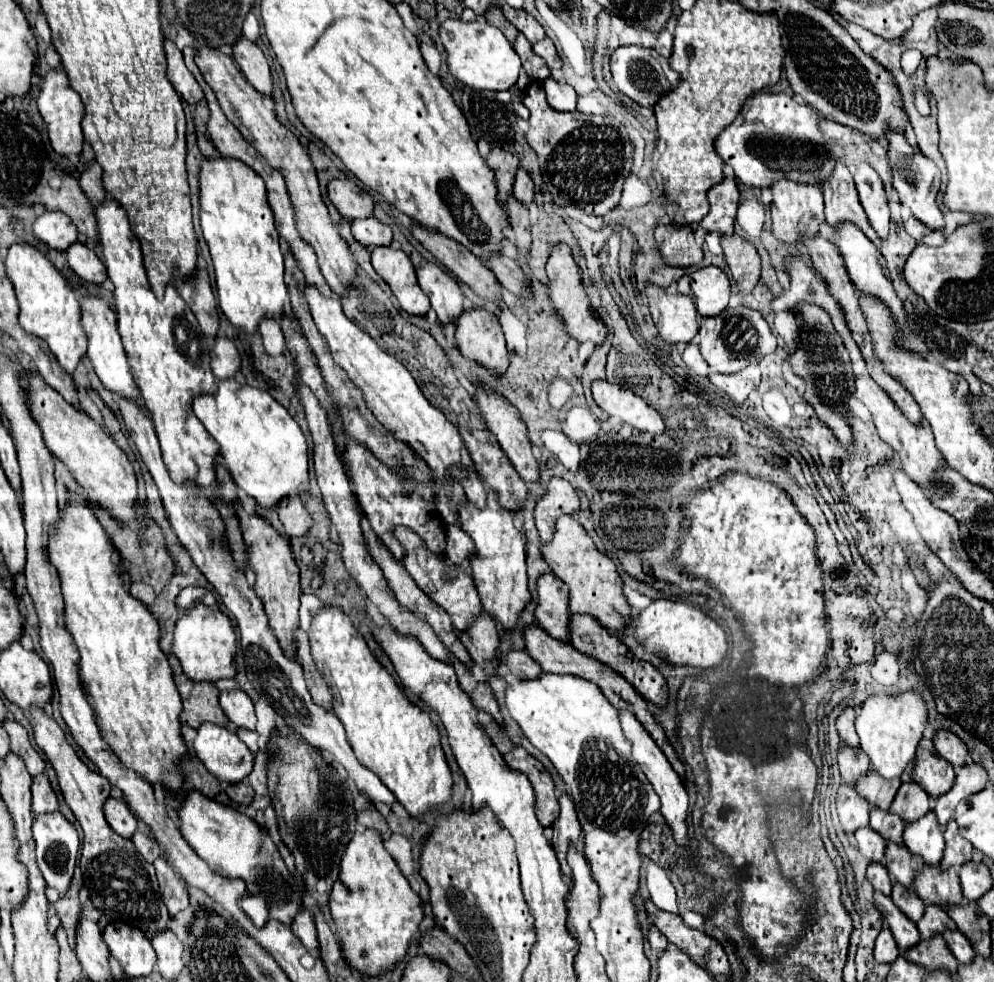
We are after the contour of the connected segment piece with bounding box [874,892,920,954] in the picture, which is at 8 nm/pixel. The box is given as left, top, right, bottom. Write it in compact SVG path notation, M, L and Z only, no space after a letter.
M876 892L874 894L874 900L876 900L876 908L880 910L882 918L886 920L888 928L892 930L894 938L896 938L896 944L900 948L900 954L904 954L906 950L914 948L918 942L920 942L920 934L916 930L916 924L912 924L892 902L892 898Z

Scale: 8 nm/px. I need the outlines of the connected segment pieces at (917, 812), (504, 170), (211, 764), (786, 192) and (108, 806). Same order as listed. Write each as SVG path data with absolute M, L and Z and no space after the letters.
M914 782L902 784L890 806L890 812L898 814L908 824L916 822L930 812L930 796Z
M494 148L488 156L488 166L494 170L494 176L496 176L496 188L498 188L498 202L504 206L504 202L510 198L510 190L514 186L514 174L520 166L518 158L500 150L500 148Z
M204 722L194 740L194 752L220 782L242 782L254 766L254 756L238 736L218 724Z
M782 178L774 182L772 186L772 230L774 236L780 242L796 244L802 238L810 238L818 232L818 226L824 222L824 202L822 202L822 190L818 184L802 184L794 182L790 178Z
M110 796L106 800L106 804L104 804L104 816L106 816L106 822L114 828L116 834L120 834L124 838L130 838L134 834L138 820L130 812L130 808L124 802L118 802L114 796Z

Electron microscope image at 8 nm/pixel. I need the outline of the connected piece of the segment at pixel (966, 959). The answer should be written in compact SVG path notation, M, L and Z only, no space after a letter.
M946 930L942 936L944 936L950 952L954 954L954 958L956 958L960 964L970 964L970 962L974 960L976 954L974 954L970 942L962 936L962 932L958 932L958 930L954 930L954 932Z

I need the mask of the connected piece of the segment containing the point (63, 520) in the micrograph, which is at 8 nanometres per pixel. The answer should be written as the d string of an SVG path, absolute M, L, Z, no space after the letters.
M70 496L60 510L58 522L50 526L48 554L60 576L64 596L64 626L70 632L80 654L80 680L94 710L96 724L100 726L100 734L104 736L104 740L118 754L120 762L138 770L152 784L162 782L168 788L178 788L184 778L178 774L176 764L178 758L186 752L178 720L182 710L180 694L172 682L168 658L158 646L158 622L152 618L148 608L130 594L122 578L122 564L112 562L114 552L116 548L112 544L112 538L96 518L94 510L84 502L82 496Z

